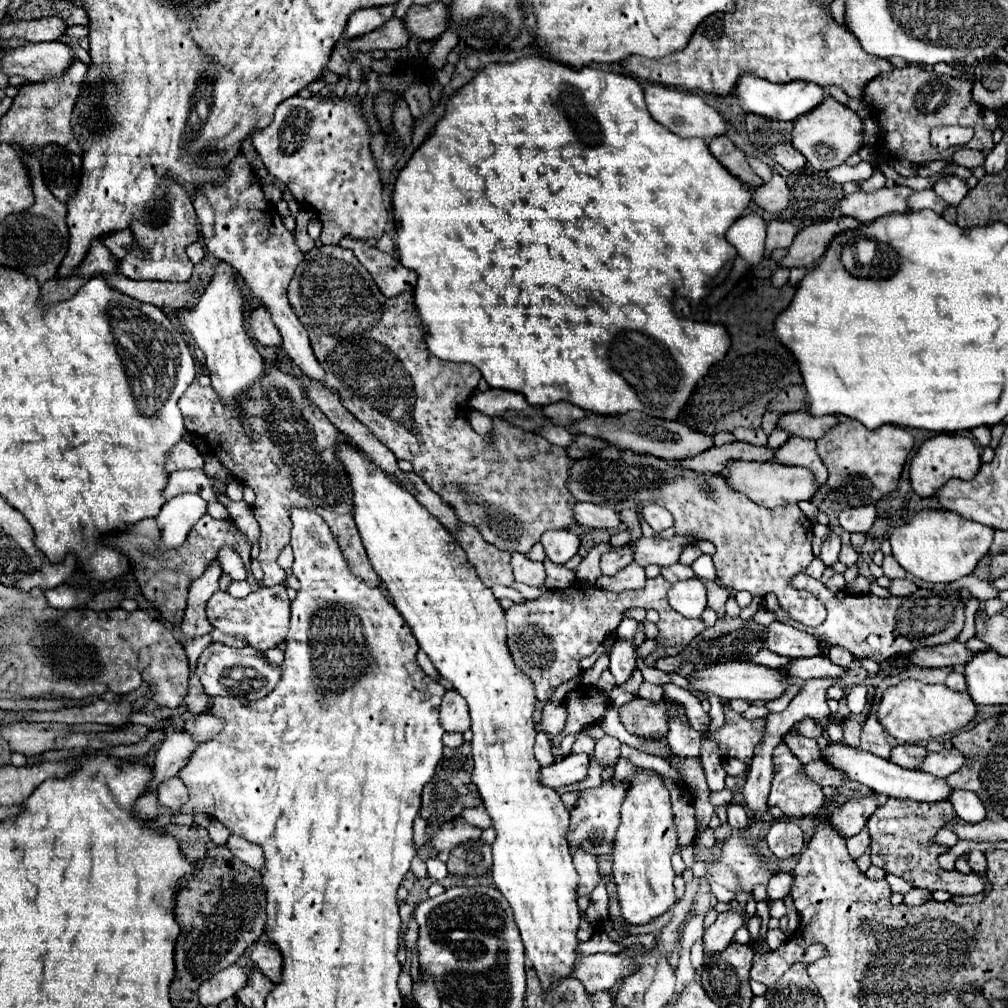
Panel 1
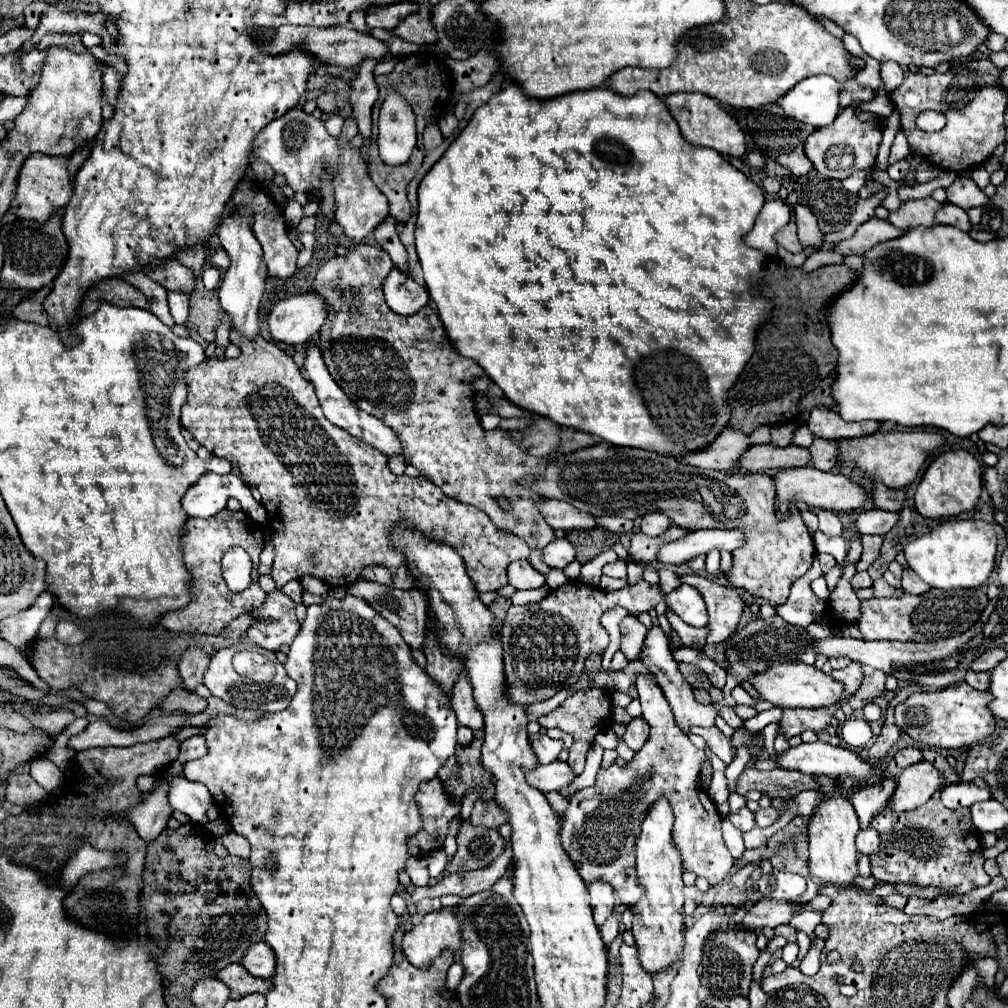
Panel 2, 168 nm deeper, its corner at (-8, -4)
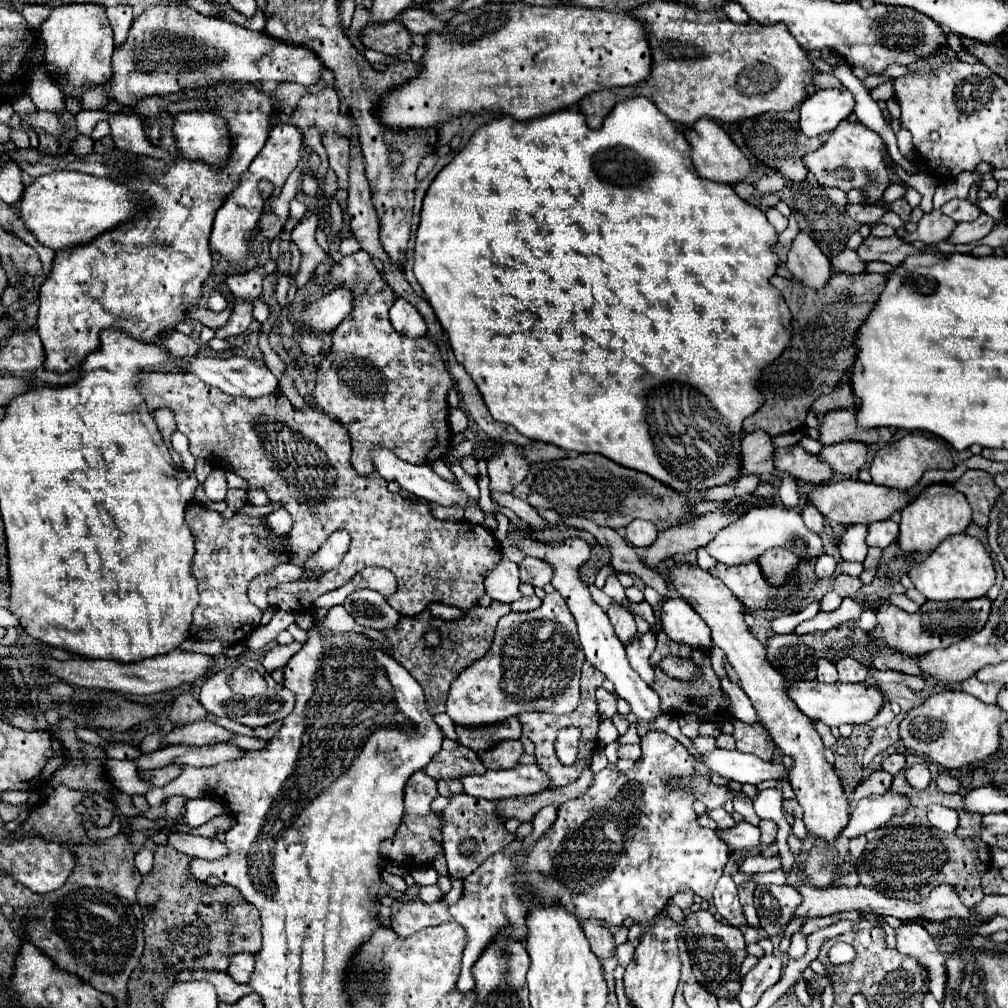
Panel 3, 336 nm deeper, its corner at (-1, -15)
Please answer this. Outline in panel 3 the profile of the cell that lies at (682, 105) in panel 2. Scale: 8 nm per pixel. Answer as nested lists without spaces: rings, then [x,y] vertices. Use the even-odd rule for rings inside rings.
[[[701,117],[697,123],[693,123],[691,127],[683,129],[683,135],[691,147],[691,161],[695,163],[695,169],[701,177],[717,181],[717,183],[727,183],[727,185],[735,185],[739,181],[743,181],[749,173],[751,173],[751,164],[749,159],[741,153],[741,149],[733,143],[733,139],[713,121],[707,117]]]

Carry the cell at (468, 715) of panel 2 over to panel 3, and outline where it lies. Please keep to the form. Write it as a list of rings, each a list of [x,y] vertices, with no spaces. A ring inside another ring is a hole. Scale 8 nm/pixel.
[[[557,591],[547,593],[539,609],[527,613],[511,611],[509,615],[499,619],[495,639],[487,655],[483,659],[477,659],[451,683],[451,691],[447,697],[447,715],[457,725],[463,725],[467,729],[477,729],[527,711],[571,713],[579,703],[579,675],[583,661],[585,655],[577,639],[577,625],[571,611],[567,609],[565,599]]]

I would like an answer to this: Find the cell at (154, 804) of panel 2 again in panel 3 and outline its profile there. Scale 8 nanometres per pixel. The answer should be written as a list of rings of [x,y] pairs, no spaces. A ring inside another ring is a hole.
[[[141,845],[141,849],[135,853],[135,867],[139,869],[141,875],[149,873],[153,867],[153,851],[147,845]]]

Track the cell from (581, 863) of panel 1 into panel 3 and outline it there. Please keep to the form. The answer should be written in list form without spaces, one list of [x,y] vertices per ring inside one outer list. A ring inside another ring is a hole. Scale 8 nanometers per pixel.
[[[585,919],[581,923],[589,943],[591,943],[591,949],[593,953],[599,957],[599,959],[605,959],[605,957],[611,957],[615,953],[615,943],[613,943],[613,935],[611,931],[603,925],[603,923],[597,923],[597,921],[589,921]]]

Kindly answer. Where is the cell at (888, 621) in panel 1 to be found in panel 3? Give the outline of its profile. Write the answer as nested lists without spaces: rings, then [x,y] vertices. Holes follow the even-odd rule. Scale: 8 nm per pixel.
[[[987,597],[981,599],[967,599],[967,601],[949,601],[949,603],[937,603],[927,601],[921,605],[917,613],[907,613],[891,603],[885,603],[877,609],[877,627],[869,631],[869,637],[875,641],[885,643],[889,649],[905,653],[909,657],[921,657],[933,649],[943,649],[953,643],[959,643],[961,639],[975,635],[981,631],[989,617],[991,601]]]

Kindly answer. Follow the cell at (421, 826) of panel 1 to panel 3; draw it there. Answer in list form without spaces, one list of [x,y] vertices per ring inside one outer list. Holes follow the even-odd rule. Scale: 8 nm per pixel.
[[[417,771],[405,787],[405,817],[401,823],[401,829],[397,829],[393,839],[387,839],[381,843],[381,855],[387,861],[399,863],[401,867],[413,869],[417,865],[431,863],[435,855],[441,851],[441,821],[443,817],[431,809],[431,803],[439,797],[437,783],[423,771]]]

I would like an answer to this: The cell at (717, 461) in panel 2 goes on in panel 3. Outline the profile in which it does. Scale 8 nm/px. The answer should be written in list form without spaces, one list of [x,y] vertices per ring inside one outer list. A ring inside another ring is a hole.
[[[765,431],[749,433],[741,439],[741,475],[773,475],[773,455],[775,445]]]

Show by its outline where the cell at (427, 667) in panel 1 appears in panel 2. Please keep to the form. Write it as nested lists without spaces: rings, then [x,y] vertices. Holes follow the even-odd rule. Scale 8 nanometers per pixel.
[[[358,580],[346,586],[346,590],[356,596],[362,598],[364,602],[368,602],[372,608],[376,608],[376,612],[380,612],[382,618],[386,618],[392,626],[398,628],[400,636],[404,638],[404,642],[408,646],[414,648],[422,648],[424,642],[424,630],[426,630],[426,616],[428,616],[428,596],[422,590],[398,590],[394,586],[384,586],[384,584],[376,584],[376,582],[366,582],[366,580]]]

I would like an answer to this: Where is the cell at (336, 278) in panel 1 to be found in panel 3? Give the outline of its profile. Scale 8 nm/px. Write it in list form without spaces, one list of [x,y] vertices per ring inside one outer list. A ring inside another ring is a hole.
[[[357,251],[343,257],[341,263],[333,263],[329,283],[349,287],[355,307],[331,335],[331,351],[317,367],[313,399],[319,409],[347,427],[353,443],[353,467],[361,475],[373,473],[367,451],[373,443],[393,449],[409,463],[433,465],[443,459],[451,451],[447,391],[453,387],[453,379],[437,345],[429,343],[427,335],[409,339],[393,329],[387,313],[395,297],[369,253]]]

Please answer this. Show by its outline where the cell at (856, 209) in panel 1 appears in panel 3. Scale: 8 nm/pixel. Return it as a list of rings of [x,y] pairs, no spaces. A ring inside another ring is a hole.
[[[933,209],[931,213],[925,213],[921,217],[921,221],[917,223],[915,231],[905,231],[905,237],[901,237],[901,239],[905,243],[915,243],[915,241],[937,243],[937,241],[947,239],[951,235],[953,227],[955,227],[953,219],[943,215],[939,209]]]

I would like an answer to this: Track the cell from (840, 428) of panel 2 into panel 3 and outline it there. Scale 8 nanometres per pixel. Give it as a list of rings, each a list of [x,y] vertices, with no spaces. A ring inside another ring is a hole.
[[[835,409],[825,413],[821,425],[819,425],[819,441],[823,445],[837,445],[837,443],[849,443],[859,441],[865,445],[875,443],[889,443],[893,437],[891,429],[859,429],[855,423],[855,409]]]

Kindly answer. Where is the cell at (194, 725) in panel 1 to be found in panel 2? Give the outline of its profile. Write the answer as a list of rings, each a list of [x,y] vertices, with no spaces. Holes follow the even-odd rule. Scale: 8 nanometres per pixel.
[[[192,736],[192,738],[188,738],[188,740],[182,742],[178,760],[180,760],[182,764],[186,764],[186,762],[190,762],[190,760],[202,758],[204,754],[206,754],[206,738],[204,738],[204,736]]]

